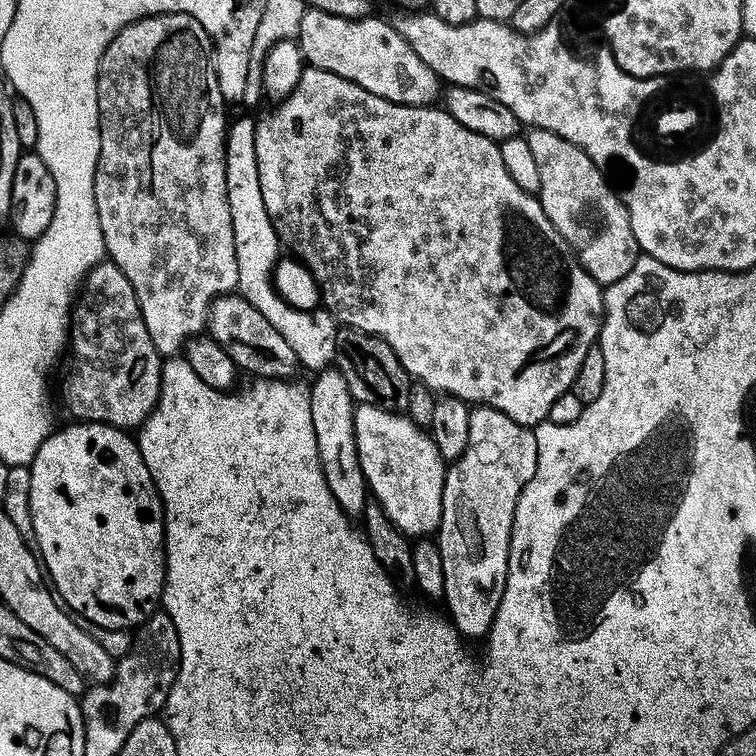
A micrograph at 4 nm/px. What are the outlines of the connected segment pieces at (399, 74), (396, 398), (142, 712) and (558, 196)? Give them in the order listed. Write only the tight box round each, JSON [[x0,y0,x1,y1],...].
[[298,8,434,105],[336,327,413,413],[104,623,180,738],[526,127,642,286]]

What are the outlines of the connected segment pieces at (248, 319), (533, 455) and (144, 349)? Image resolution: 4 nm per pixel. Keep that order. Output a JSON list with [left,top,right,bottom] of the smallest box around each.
[[207,294,298,380],[438,406,538,638],[60,264,162,429]]

